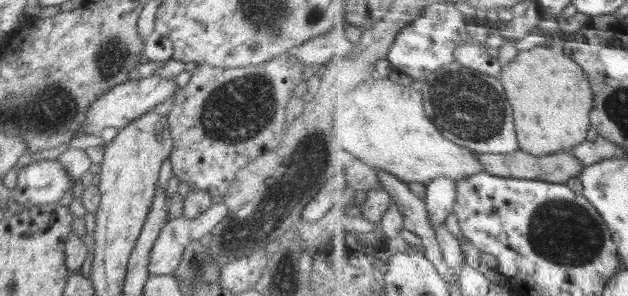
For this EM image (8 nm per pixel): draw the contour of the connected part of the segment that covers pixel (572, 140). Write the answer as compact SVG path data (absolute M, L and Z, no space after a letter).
M538 45L531 50L520 52L520 56L504 68L500 76L506 88L509 100L514 106L519 130L520 148L535 156L547 156L557 152L567 151L587 141L591 130L591 113L595 108L595 91L590 78L583 66L571 59L560 48L549 45Z

